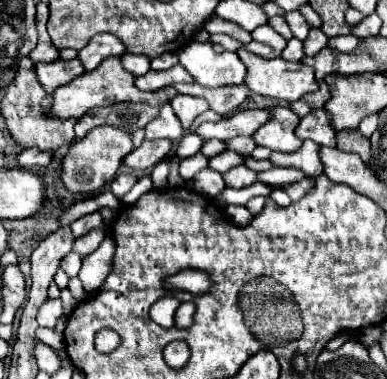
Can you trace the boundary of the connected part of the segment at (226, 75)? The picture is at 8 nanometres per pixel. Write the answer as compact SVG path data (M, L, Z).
M189 42L179 52L179 64L201 86L239 86L245 78L245 66L235 52L215 54L211 42Z

